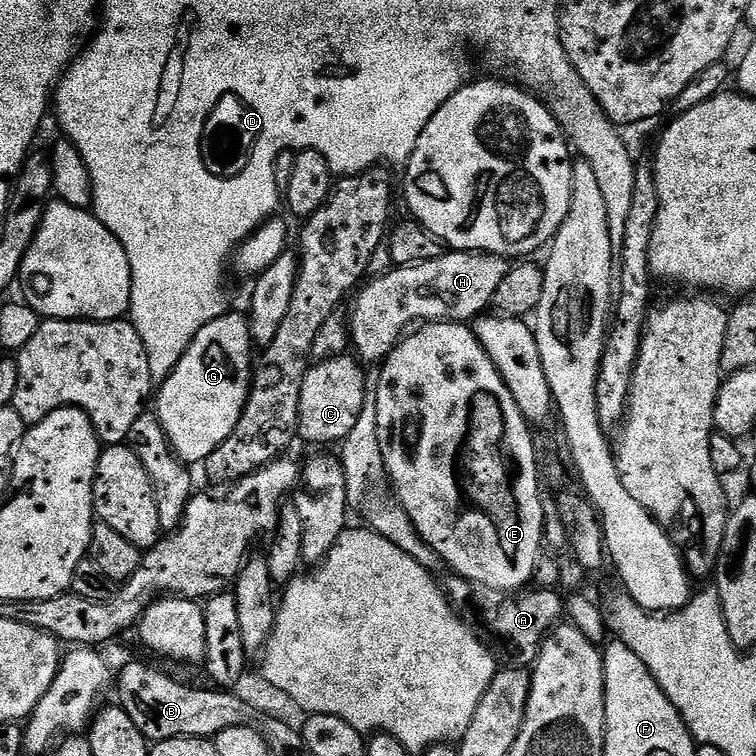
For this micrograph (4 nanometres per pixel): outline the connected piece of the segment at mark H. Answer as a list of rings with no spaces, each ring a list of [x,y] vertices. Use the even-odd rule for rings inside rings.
[[[448,250],[430,262],[409,268],[393,267],[369,279],[355,293],[356,305],[350,308],[350,344],[354,350],[356,347],[355,355],[365,365],[379,365],[396,349],[405,333],[421,322],[475,321],[493,307],[492,299],[509,267],[505,257],[489,252]]]

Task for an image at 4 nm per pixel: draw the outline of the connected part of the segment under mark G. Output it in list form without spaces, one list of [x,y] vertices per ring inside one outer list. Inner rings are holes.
[[[229,310],[198,330],[194,342],[190,342],[186,354],[182,354],[178,366],[174,366],[154,396],[156,417],[162,422],[162,430],[166,430],[166,438],[172,443],[173,450],[185,464],[199,465],[210,454],[214,454],[214,450],[218,450],[218,446],[222,446],[230,434],[234,434],[234,426],[238,426],[248,401],[248,393],[252,390],[253,371],[254,345],[248,318],[243,311]]]

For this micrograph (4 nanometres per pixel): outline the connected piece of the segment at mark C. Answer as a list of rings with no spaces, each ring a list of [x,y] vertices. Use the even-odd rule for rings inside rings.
[[[348,354],[313,363],[302,382],[302,394],[298,402],[299,439],[304,439],[308,444],[334,446],[344,441],[350,430],[357,425],[358,416],[362,412],[365,377],[366,372],[361,361]]]

